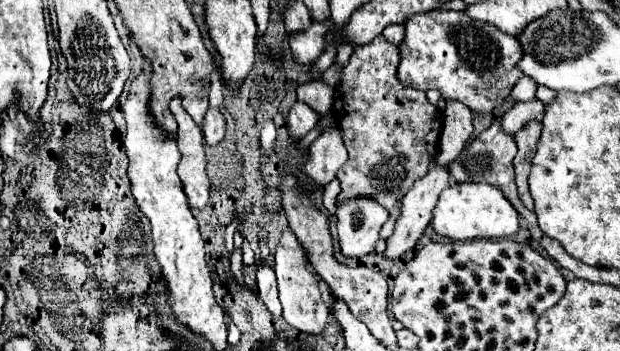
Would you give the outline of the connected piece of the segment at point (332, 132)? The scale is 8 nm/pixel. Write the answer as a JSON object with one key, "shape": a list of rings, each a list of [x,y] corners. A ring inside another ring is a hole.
{"shape":[[[332,124],[310,144],[310,158],[304,166],[304,172],[316,184],[326,186],[330,180],[334,180],[338,168],[346,160],[348,160],[348,150],[344,144],[344,132],[340,126]]]}

